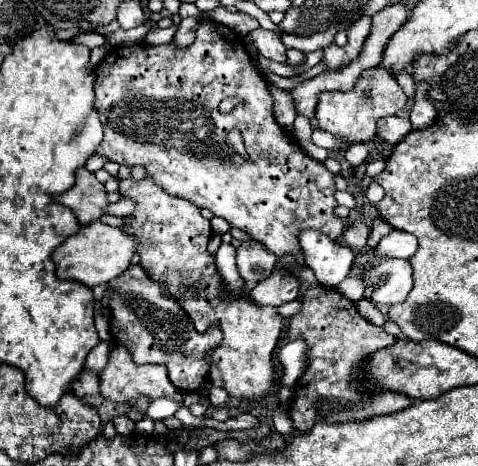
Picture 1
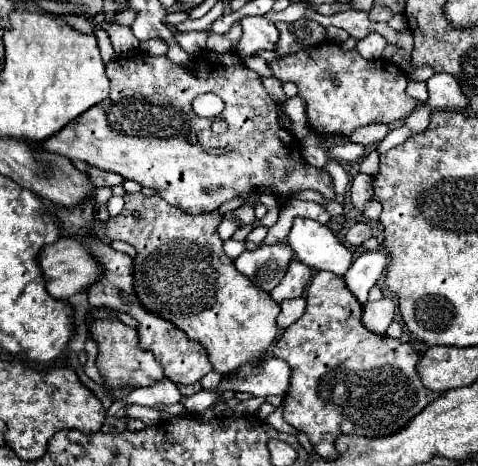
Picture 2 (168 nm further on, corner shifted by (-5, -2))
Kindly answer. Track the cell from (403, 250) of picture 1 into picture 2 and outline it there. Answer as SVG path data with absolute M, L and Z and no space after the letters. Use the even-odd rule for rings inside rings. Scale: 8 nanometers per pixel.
M384 249L366 251L352 263L348 273L344 275L348 289L362 305L368 301L368 291L384 277L388 265L390 265L388 251L384 251Z

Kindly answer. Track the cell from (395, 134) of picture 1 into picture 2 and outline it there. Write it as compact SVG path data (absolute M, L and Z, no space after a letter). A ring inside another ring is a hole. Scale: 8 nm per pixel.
M368 125L368 127L360 127L356 129L352 135L350 135L350 141L356 141L356 143L362 143L362 145L372 145L380 139L384 139L386 135L390 133L390 127L388 125Z

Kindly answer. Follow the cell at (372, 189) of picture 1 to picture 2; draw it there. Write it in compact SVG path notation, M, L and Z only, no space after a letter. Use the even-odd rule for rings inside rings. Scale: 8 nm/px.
M370 151L366 157L364 157L364 161L360 163L360 171L362 173L366 173L366 175L370 175L370 177L376 177L378 175L378 153L376 151Z

